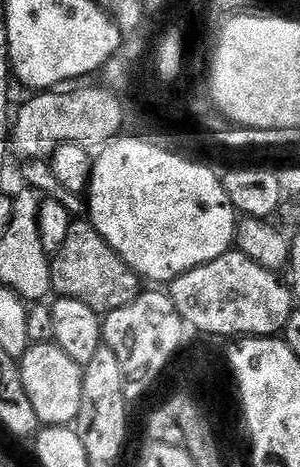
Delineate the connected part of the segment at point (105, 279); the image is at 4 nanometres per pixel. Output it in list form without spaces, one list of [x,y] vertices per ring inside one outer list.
[[[76,220],[66,232],[64,243],[51,259],[51,289],[61,298],[73,298],[105,316],[134,301],[142,291],[141,279],[108,246],[91,221]]]

